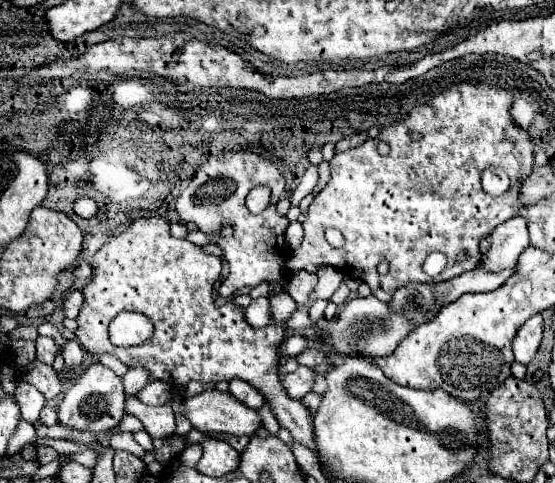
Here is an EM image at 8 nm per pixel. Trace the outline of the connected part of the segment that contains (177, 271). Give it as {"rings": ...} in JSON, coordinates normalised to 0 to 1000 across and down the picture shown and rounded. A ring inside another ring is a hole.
{"rings":[[[270,449],[270,453],[245,453],[223,482],[213,491],[202,491],[166,536],[166,582],[148,598],[151,611],[151,631],[141,648],[141,681],[133,685],[141,710],[162,727],[166,735],[187,735],[202,731],[209,735],[227,760],[259,760],[270,772],[270,789],[306,789],[317,793],[321,801],[335,801],[342,789],[360,789],[360,793],[393,793],[393,789],[418,789],[418,785],[436,785],[461,801],[483,830],[497,872],[505,884],[519,888],[526,909],[544,917],[548,925],[562,930],[573,946],[573,930],[566,921],[566,855],[544,834],[530,830],[526,822],[515,822],[515,805],[508,805],[505,789],[505,768],[501,768],[501,743],[505,743],[505,710],[515,698],[515,677],[512,669],[526,656],[533,640],[533,623],[519,607],[501,607],[490,611],[486,619],[486,648],[490,648],[490,669],[472,681],[458,681],[443,669],[440,640],[429,636],[425,627],[404,627],[389,631],[382,623],[382,598],[386,586],[396,573],[396,549],[400,540],[386,528],[375,528],[364,511],[335,499],[335,495],[317,495],[306,487],[306,458],[295,449]],[[216,644],[252,644],[259,648],[274,669],[277,669],[277,698],[263,706],[259,714],[249,718],[209,718],[195,702],[195,669],[216,648]]]}

